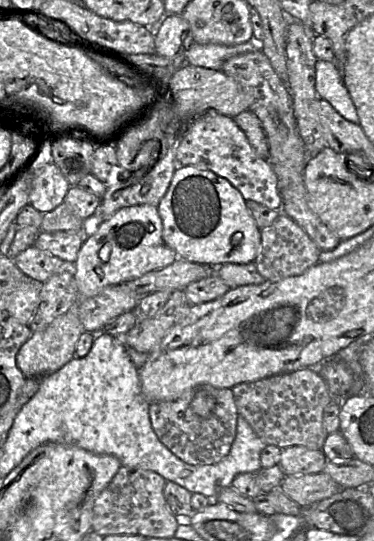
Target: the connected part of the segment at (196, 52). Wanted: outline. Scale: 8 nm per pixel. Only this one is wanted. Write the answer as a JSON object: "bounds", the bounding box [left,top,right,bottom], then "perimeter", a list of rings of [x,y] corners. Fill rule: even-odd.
{"bounds":[185,37,263,70],"perimeter":[[[252,37],[248,42],[237,45],[199,44],[193,42],[185,52],[187,63],[215,70],[222,70],[224,63],[231,57],[263,49],[260,39]]]}

